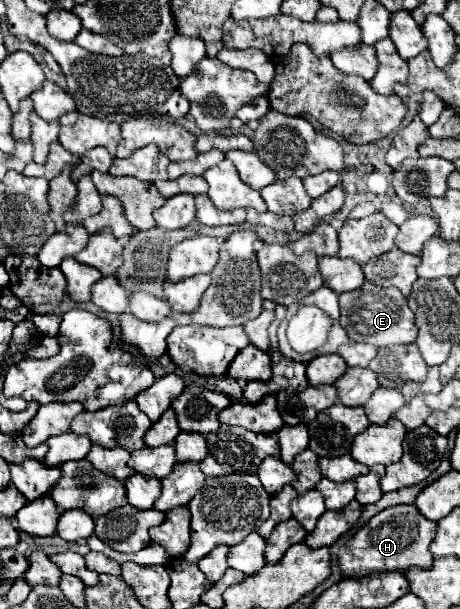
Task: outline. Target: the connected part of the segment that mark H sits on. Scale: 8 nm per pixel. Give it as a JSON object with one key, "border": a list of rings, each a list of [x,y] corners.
{"border":[[[396,505],[380,511],[364,523],[338,551],[338,565],[344,577],[364,577],[380,571],[406,571],[408,567],[432,567],[432,553],[428,545],[436,535],[436,523],[420,515],[414,505]]]}

